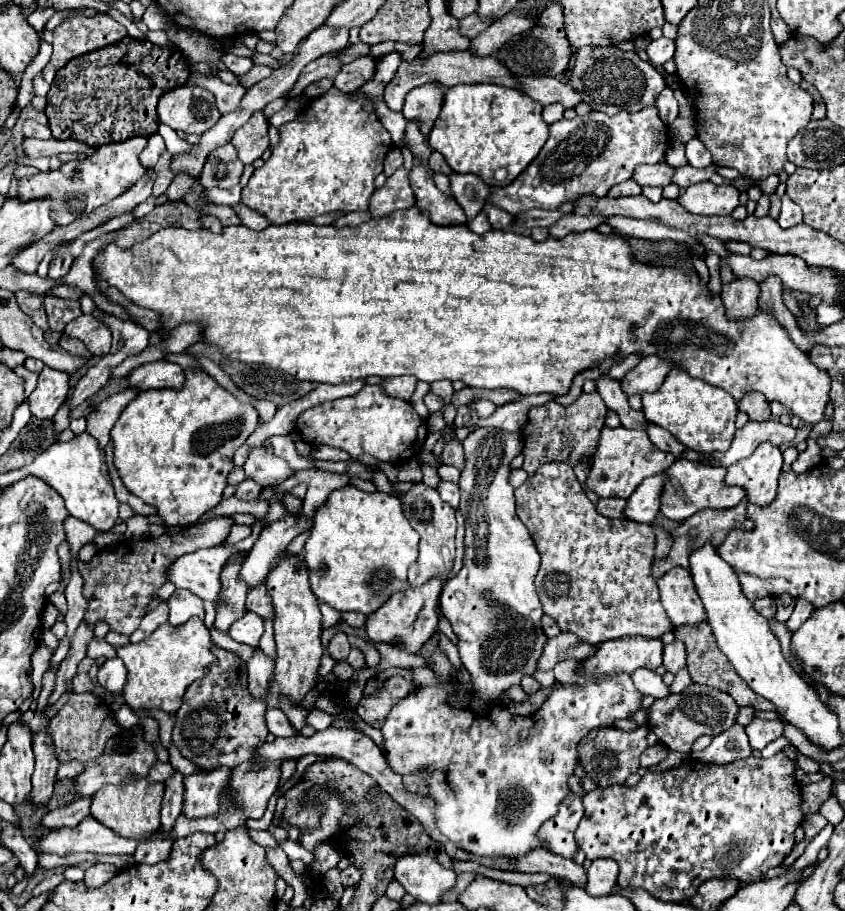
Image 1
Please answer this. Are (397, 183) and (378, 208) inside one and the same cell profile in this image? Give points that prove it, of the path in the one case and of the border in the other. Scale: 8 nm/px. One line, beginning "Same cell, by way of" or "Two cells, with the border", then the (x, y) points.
Same cell, by way of (386, 205)

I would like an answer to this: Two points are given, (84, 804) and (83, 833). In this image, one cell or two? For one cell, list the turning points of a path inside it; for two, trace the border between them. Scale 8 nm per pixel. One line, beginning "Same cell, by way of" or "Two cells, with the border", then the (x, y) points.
Two cells, with the border (45, 831), (76, 827), (86, 816), (91, 815)

